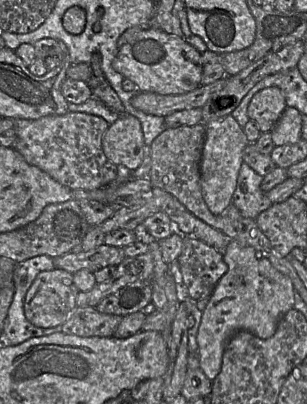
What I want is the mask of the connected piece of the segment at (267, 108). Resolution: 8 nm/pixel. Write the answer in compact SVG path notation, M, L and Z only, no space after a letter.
M268 87L252 97L247 113L262 133L268 133L274 128L286 107L282 91L278 87Z

